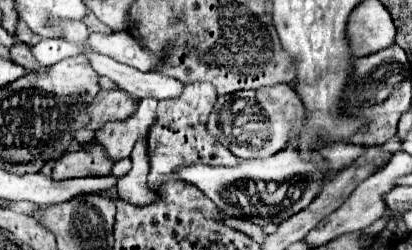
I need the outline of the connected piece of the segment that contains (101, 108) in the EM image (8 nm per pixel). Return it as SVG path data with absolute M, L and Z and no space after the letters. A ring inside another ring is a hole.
M100 90L94 102L90 104L90 124L76 132L76 140L88 142L92 140L94 132L108 120L126 120L138 108L138 100L134 100L126 90Z

